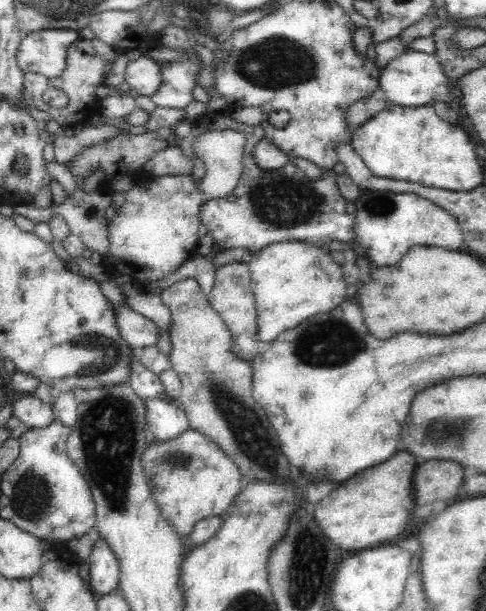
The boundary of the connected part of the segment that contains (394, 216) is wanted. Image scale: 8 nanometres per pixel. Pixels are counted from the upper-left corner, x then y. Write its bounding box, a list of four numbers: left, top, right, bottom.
[353,191,464,268]

